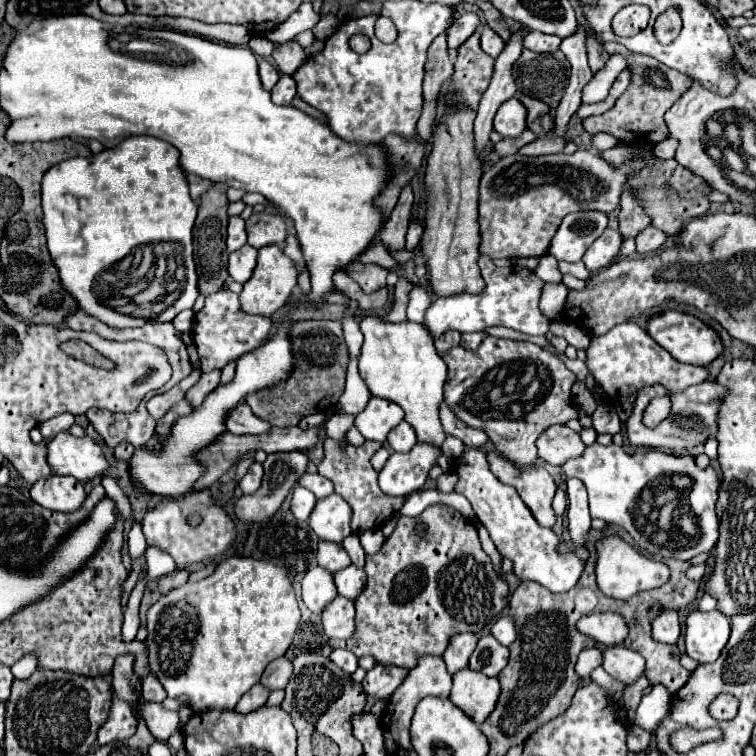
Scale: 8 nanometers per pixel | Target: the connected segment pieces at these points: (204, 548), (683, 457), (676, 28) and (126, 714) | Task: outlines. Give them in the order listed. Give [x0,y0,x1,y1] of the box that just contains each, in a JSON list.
[[142,490,236,568],[564,446,720,560],[654,8,682,44],[98,694,136,746]]

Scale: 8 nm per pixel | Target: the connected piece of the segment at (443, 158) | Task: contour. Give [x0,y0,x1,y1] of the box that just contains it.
[422,108,484,296]

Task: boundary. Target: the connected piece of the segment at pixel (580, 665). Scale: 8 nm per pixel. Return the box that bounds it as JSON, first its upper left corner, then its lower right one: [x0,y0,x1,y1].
[576,648,602,678]

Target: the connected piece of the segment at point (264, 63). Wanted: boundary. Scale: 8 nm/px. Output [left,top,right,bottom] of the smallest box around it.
[260,60,280,90]

